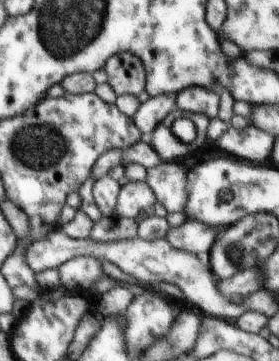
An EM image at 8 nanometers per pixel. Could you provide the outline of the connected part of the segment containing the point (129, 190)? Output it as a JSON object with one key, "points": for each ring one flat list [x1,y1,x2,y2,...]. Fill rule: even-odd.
{"points":[[129,181,120,187,115,214,119,217,135,219,145,210,153,208,156,201,155,193,145,181]]}

